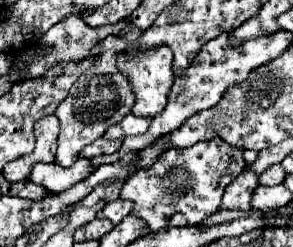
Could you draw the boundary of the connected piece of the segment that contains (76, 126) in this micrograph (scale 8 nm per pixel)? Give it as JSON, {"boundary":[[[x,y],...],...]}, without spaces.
{"boundary":[[[112,36],[104,38],[102,48],[104,48],[102,56],[92,64],[92,68],[88,68],[88,72],[80,76],[80,80],[76,80],[72,92],[56,110],[56,118],[60,120],[60,136],[58,136],[58,152],[54,162],[64,168],[72,166],[78,160],[78,152],[86,144],[92,144],[96,138],[104,136],[108,126],[120,122],[126,114],[130,114],[136,102],[128,78],[116,68],[116,52],[120,50],[112,46]]]}

